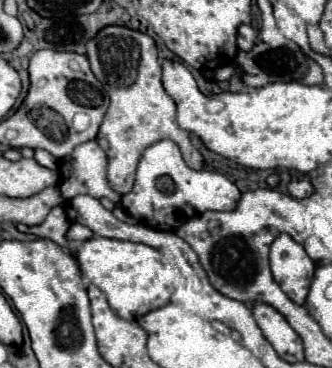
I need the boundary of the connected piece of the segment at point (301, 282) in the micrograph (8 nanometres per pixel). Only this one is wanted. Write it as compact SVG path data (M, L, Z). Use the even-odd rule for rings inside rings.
M278 235L270 247L270 267L274 281L298 305L304 305L316 263L306 255L304 247L290 235Z

